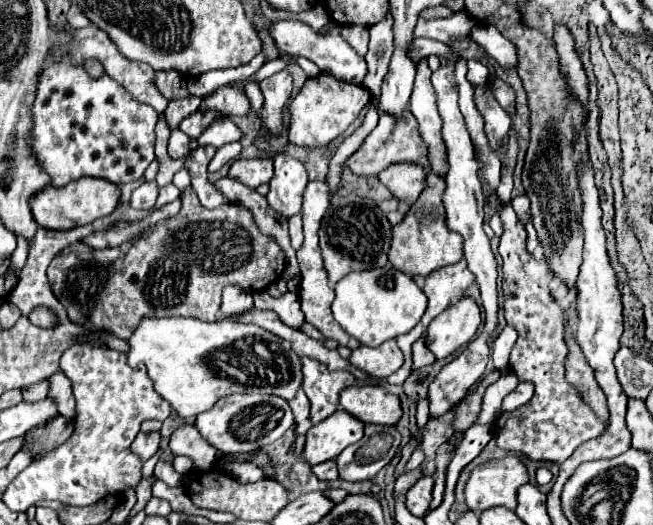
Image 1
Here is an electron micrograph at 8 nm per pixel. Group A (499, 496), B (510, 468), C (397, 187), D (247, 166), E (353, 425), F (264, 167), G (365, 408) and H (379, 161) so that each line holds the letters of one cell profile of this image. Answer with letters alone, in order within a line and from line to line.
A B
C
D F
E
G
H

